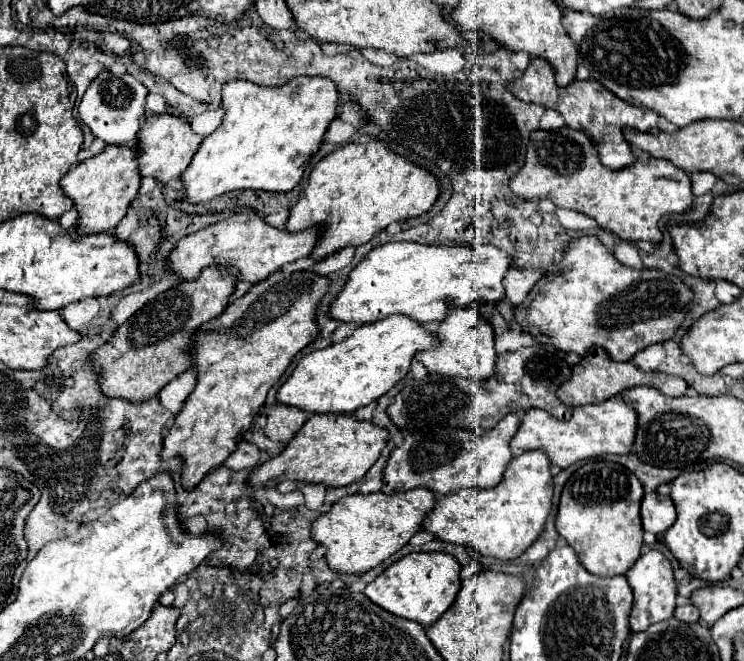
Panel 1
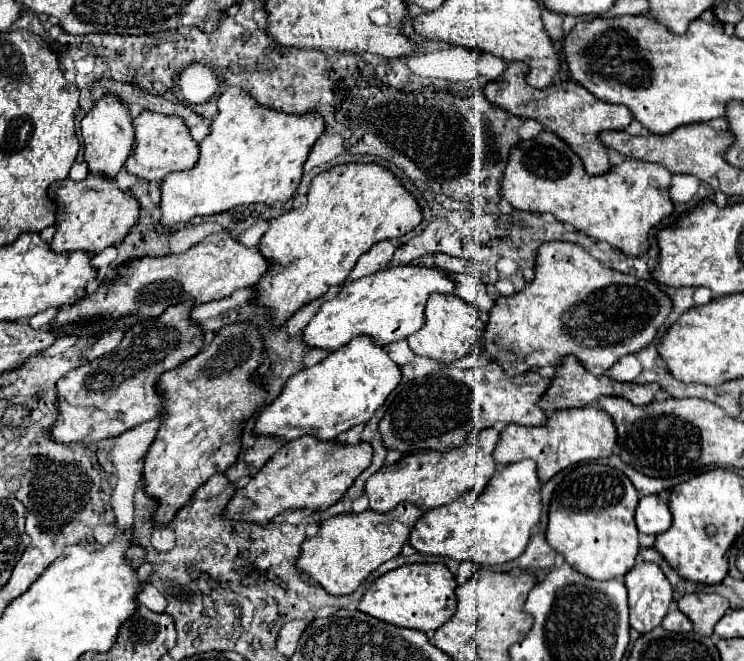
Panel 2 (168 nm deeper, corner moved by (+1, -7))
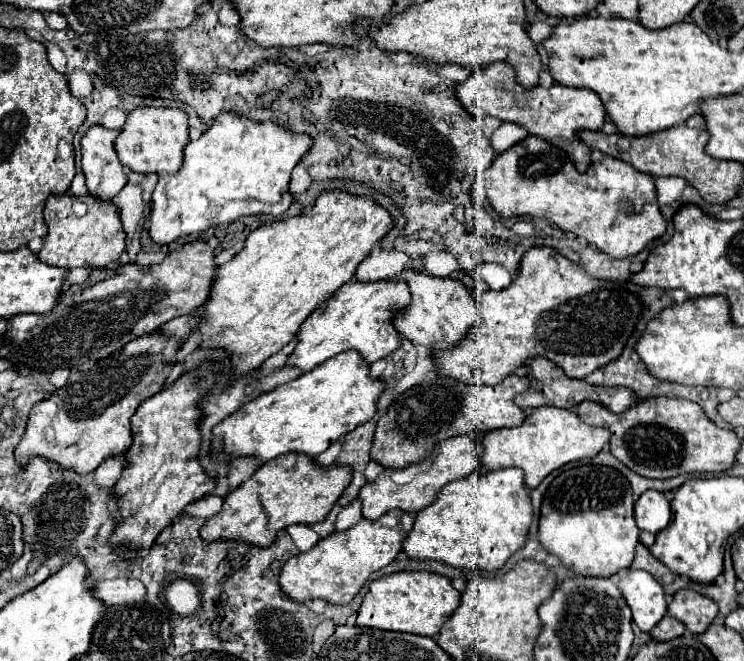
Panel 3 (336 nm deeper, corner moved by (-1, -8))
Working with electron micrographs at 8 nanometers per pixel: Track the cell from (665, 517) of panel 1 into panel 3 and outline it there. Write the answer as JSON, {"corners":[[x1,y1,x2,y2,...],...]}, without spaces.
{"corners":[[649,489,635,501,635,521,641,531,659,533,671,519,671,507,663,493]]}

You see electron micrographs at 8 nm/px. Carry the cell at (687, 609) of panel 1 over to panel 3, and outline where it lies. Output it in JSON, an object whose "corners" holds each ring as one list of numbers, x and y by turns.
{"corners":[[665,615,665,617,657,623,657,627,651,629,651,639,655,639,655,641,671,641,671,639,675,639,675,637,681,637,683,633,685,633,685,625,679,623,677,619]]}

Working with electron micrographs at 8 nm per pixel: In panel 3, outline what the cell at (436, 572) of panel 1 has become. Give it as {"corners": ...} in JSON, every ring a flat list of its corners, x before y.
{"corners":[[391,573,371,581,367,595,363,597,357,625,383,629,383,631,399,631,413,635,439,635,443,623,453,615,459,607,461,593,451,585,451,579,437,573]]}

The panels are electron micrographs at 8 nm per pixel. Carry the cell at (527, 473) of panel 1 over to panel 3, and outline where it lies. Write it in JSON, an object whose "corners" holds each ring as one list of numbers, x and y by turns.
{"corners":[[511,467,497,471,475,471,471,475,465,475,463,479,447,483,437,493,435,503,431,503,429,507,421,509,415,515,415,525,403,543,403,551,409,559,435,559,457,569,497,571,525,543,531,519,533,519,533,509,529,493,523,483,521,469]]}

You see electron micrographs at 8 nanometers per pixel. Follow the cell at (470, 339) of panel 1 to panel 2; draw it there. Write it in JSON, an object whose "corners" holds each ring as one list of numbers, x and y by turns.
{"corners":[[431,294,427,300,427,306,425,306,425,318,427,318,425,326,407,338,409,348,417,356,431,358,439,364,449,364,453,360,473,354,479,348,481,336,485,332,485,324,481,322,477,310,471,304,467,304,463,298]]}

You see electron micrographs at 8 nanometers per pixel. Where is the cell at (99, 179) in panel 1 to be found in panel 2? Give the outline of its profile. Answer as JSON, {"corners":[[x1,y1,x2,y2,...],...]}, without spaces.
{"corners":[[89,174,81,182,73,182,69,178,53,182,53,186,49,186,49,196,57,206,59,232,51,240,51,248,57,252,85,250,97,254,103,248,123,240,139,218,137,198,129,192,123,192,115,180,109,182,109,178,97,178,97,174]]}

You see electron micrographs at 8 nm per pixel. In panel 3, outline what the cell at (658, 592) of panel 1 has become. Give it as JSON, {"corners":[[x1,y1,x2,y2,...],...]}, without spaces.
{"corners":[[627,571,619,581,619,591,623,593,633,621,641,631,651,631,667,613,665,591,647,571]]}

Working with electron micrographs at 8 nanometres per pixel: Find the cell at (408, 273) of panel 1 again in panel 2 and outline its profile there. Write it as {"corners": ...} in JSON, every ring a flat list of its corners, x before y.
{"corners":[[399,264,385,270,377,270,375,274,349,282,337,298,325,302,321,310,311,318,309,326,305,326,303,340,309,346,329,348,331,352,335,352,341,346,345,346,351,338,361,334,373,336,375,342,379,342,381,346,409,338,409,334,415,334,417,330,421,330,421,326,425,326,423,314,429,294,439,292,457,296,455,288,455,280,435,266,427,268]]}

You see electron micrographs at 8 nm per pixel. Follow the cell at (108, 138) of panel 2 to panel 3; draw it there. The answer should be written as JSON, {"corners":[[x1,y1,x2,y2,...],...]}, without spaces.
{"corners":[[95,125,81,139,81,169,87,179,87,193,103,203,109,203,127,183,125,167,113,149,117,135,119,131]]}

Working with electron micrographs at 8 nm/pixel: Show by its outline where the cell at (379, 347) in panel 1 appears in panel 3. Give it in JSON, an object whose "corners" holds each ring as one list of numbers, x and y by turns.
{"corners":[[347,351,347,355,335,355,335,359,315,367,315,371,251,399,217,423,215,433,221,435,223,451,231,459,253,457,259,463,267,463,285,453,317,457,331,443,375,415,375,401,381,391,383,381,369,377,369,365,357,351]]}

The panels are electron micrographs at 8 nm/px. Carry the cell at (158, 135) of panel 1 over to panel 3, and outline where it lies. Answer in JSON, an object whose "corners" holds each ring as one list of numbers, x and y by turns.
{"corners":[[137,107,127,115,119,137,115,139,115,151,119,161,137,173,167,175,179,171,183,163,183,149,189,143,187,113,183,109,167,107]]}

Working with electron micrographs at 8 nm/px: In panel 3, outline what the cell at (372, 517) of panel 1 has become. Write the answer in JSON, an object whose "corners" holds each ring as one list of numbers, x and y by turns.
{"corners":[[393,509,387,511,377,521,361,519,347,531,331,533,329,537,321,539,311,551,299,553,283,565,279,577,283,595,295,603,305,603,309,599,323,599,327,603,347,605,361,591,361,587,365,585,367,577,373,571,379,571,397,557,403,539,411,531,411,527,413,515,401,509]]}

